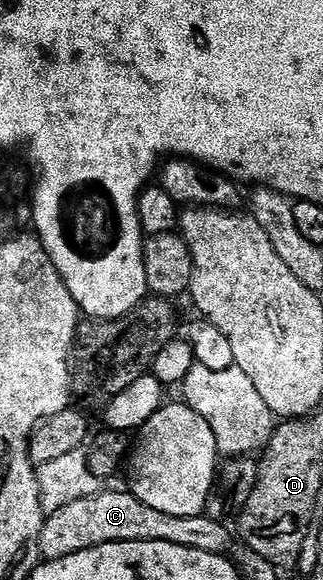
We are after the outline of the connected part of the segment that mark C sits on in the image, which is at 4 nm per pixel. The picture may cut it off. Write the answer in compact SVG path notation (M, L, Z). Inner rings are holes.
M131 491L108 492L79 499L52 512L44 521L40 535L40 553L45 559L57 560L68 557L78 550L109 544L114 541L162 541L174 542L174 546L190 546L194 550L227 553L232 544L227 523L211 520L207 514L190 518L174 518L174 514L163 514L151 509Z

